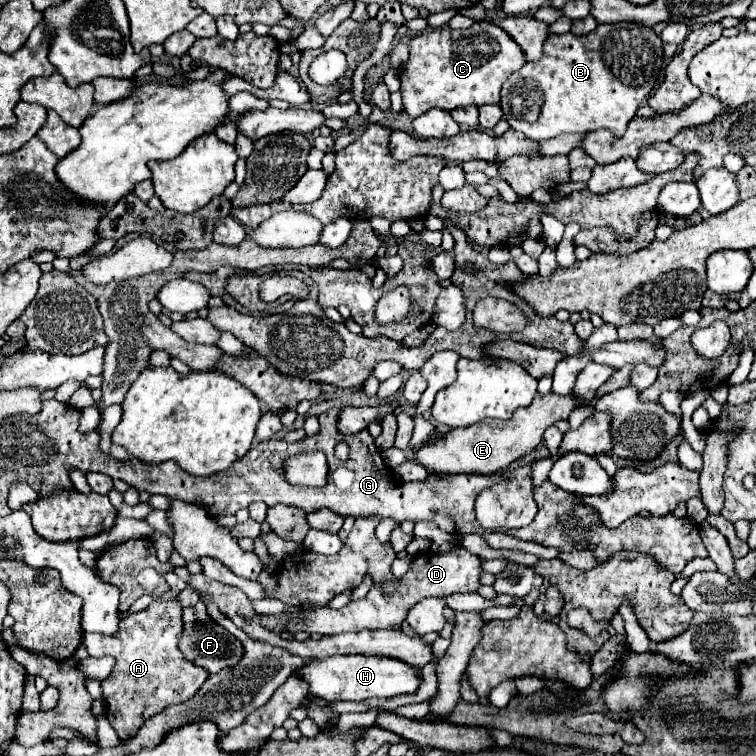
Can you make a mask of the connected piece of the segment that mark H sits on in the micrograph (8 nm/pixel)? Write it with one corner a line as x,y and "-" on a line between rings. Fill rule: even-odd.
334,656
328,660
312,660
302,668
302,678
310,684
310,696
320,696
328,702
340,700
368,700
368,698
394,698
400,694
416,694
422,684
420,670
404,664
402,660
392,660
390,656
-
332,690
338,690
338,696
328,698

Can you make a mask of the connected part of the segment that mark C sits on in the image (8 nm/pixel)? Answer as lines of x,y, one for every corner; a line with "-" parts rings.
474,22
466,30
436,28
414,36
408,48
410,60
400,68
400,90
410,118
422,116
430,108
450,112
468,104
498,104
504,80
526,64
522,48
492,22

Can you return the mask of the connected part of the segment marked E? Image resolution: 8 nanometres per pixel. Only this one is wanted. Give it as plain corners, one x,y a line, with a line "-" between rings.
558,394
536,396
536,400
528,408
518,408
512,420
482,420
480,424
472,424
468,428
456,428
442,434
436,442
424,444
418,452
414,462
424,466
428,472
436,474
494,474
502,472
512,464
516,458
524,456
532,448
542,442
544,430
554,424
556,420
568,420
570,412
578,406
578,400

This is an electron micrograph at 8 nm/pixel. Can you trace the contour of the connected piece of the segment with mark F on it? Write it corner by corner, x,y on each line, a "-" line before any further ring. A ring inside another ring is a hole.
198,602
196,606
188,606
182,612
184,612
182,614
184,628
182,628
182,634
178,636
178,648
180,648
182,656
184,656
184,660
204,668
208,674
220,672
222,668
240,662
240,658
244,656
242,644
236,640
236,636
232,636
226,628
222,628
216,620
212,620
208,616
206,606
202,602

